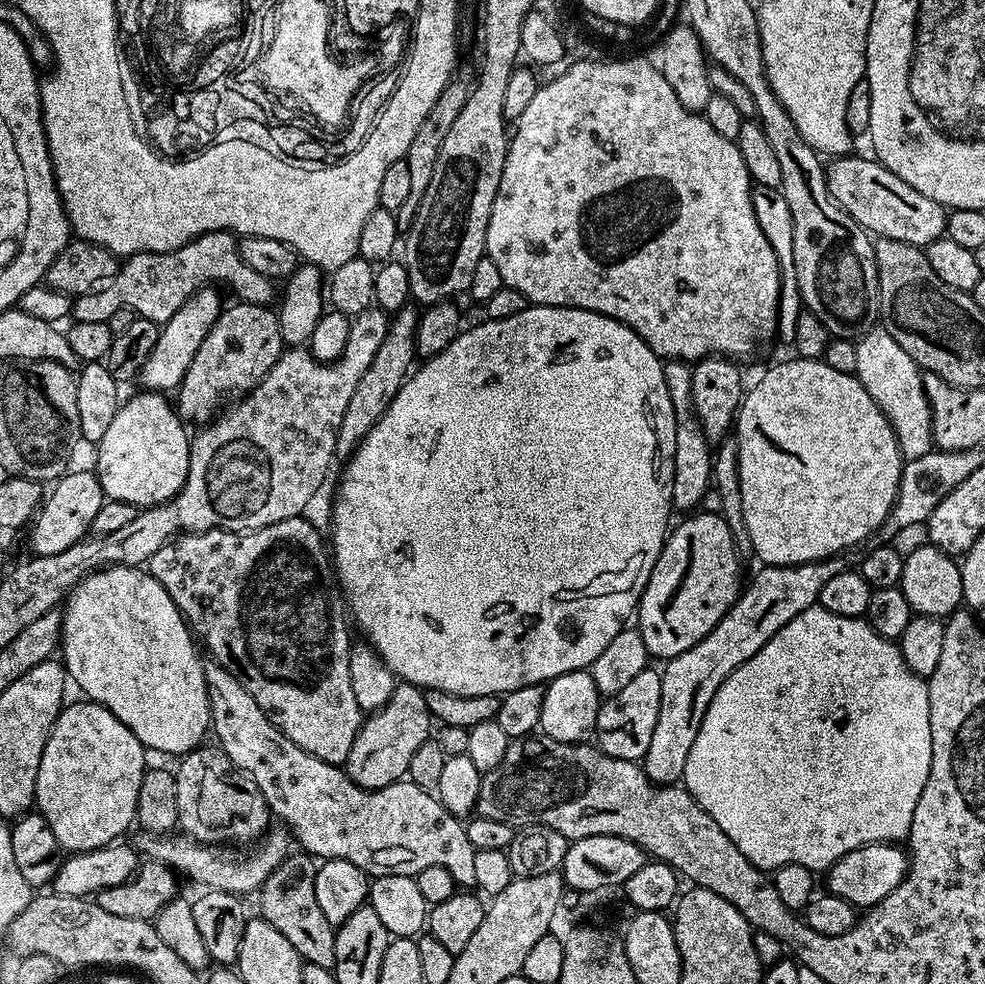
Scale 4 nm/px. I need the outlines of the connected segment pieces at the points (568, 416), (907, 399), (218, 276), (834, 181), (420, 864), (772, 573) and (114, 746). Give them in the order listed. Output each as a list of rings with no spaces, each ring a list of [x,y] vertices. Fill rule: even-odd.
[[[538,304],[538,305],[535,305],[535,306],[530,306],[530,307],[528,307],[528,308],[527,308],[527,309],[526,309],[526,310],[522,310],[522,314],[513,314],[513,315],[512,315],[512,316],[511,316],[511,317],[510,317],[510,318],[502,318],[502,319],[501,319],[501,320],[490,320],[490,319],[485,319],[485,320],[484,320],[484,321],[483,321],[483,323],[484,323],[484,324],[476,324],[476,325],[474,325],[474,326],[473,326],[473,328],[468,328],[468,327],[465,327],[465,328],[464,328],[464,329],[463,329],[463,331],[461,331],[461,333],[460,333],[460,335],[458,335],[458,336],[456,336],[456,337],[455,337],[455,338],[454,338],[454,342],[450,342],[450,346],[446,346],[446,350],[442,350],[442,354],[434,354],[434,355],[433,355],[433,356],[430,356],[430,357],[427,357],[427,359],[425,359],[425,360],[424,360],[424,361],[423,361],[423,363],[421,363],[421,364],[424,364],[424,365],[422,365],[422,366],[421,366],[421,368],[420,368],[420,365],[419,365],[419,367],[417,367],[417,368],[416,368],[416,369],[415,369],[415,371],[413,371],[413,372],[412,372],[412,373],[411,373],[411,375],[409,375],[409,377],[408,377],[408,379],[407,379],[407,380],[405,380],[405,382],[404,382],[404,384],[403,384],[403,386],[402,386],[402,387],[401,387],[401,388],[400,388],[400,389],[399,389],[399,390],[398,390],[398,394],[397,394],[397,395],[396,395],[396,397],[394,397],[394,398],[393,398],[393,400],[392,400],[392,401],[391,401],[391,402],[390,402],[390,406],[389,406],[389,407],[388,407],[388,409],[387,409],[387,410],[386,410],[386,414],[382,414],[382,418],[381,418],[381,419],[380,419],[380,420],[379,420],[379,421],[378,421],[378,422],[377,422],[377,424],[376,424],[376,425],[374,425],[374,427],[373,427],[373,428],[372,428],[372,429],[370,429],[370,430],[369,430],[369,431],[368,431],[368,433],[367,433],[367,434],[366,434],[366,438],[365,438],[365,439],[364,439],[364,441],[363,441],[363,442],[361,442],[361,443],[360,443],[360,444],[359,444],[359,445],[358,445],[358,446],[357,446],[357,447],[356,447],[356,451],[355,451],[355,452],[353,452],[353,453],[352,453],[352,455],[351,455],[351,456],[349,456],[349,457],[347,457],[347,460],[346,460],[346,463],[345,463],[345,464],[348,464],[348,465],[346,465],[346,466],[345,466],[345,468],[344,468],[344,473],[342,473],[342,474],[341,474],[341,476],[340,476],[340,489],[338,489],[338,490],[337,490],[337,492],[336,492],[336,496],[337,496],[337,500],[336,500],[336,501],[334,501],[334,502],[333,502],[333,504],[332,504],[332,528],[333,528],[333,532],[332,532],[332,540],[331,540],[331,536],[330,536],[330,548],[331,548],[331,551],[332,551],[332,552],[333,552],[333,553],[334,553],[334,571],[335,571],[335,574],[336,574],[336,579],[337,579],[337,581],[338,581],[338,584],[339,584],[339,587],[340,587],[340,588],[341,588],[341,589],[342,589],[342,595],[343,595],[343,597],[344,597],[344,599],[345,599],[345,601],[346,601],[346,608],[347,608],[347,611],[348,611],[348,612],[349,612],[349,613],[350,613],[350,616],[351,616],[351,619],[352,619],[352,620],[353,620],[353,621],[354,621],[354,624],[355,624],[355,620],[354,620],[354,619],[356,619],[356,624],[357,624],[357,626],[358,626],[358,627],[360,627],[360,628],[361,628],[361,630],[362,630],[362,631],[364,631],[364,632],[365,632],[365,634],[366,634],[366,635],[368,635],[368,637],[366,637],[366,640],[367,640],[367,643],[368,643],[368,644],[369,644],[369,645],[371,645],[371,647],[373,647],[373,648],[375,648],[375,650],[376,650],[376,652],[377,652],[377,654],[378,654],[378,655],[380,655],[380,657],[381,657],[381,658],[382,658],[382,662],[386,662],[386,666],[387,666],[387,667],[388,667],[388,668],[389,668],[389,670],[391,670],[391,672],[392,672],[392,673],[393,673],[393,674],[395,674],[395,675],[396,675],[396,676],[397,676],[397,678],[399,678],[399,679],[400,679],[400,680],[401,680],[401,681],[403,681],[403,683],[405,683],[405,684],[414,684],[414,685],[416,685],[416,686],[417,686],[417,687],[419,687],[419,688],[420,688],[420,689],[423,689],[423,690],[427,690],[427,689],[429,689],[429,688],[433,688],[433,689],[434,689],[434,690],[446,690],[446,691],[447,691],[447,692],[449,692],[449,693],[450,693],[450,694],[458,694],[458,695],[459,695],[459,696],[473,696],[473,695],[474,695],[474,694],[494,694],[494,695],[495,695],[495,696],[498,696],[498,697],[503,697],[503,695],[504,695],[504,693],[505,693],[505,692],[513,692],[513,691],[514,691],[514,690],[518,690],[518,689],[519,689],[519,688],[521,688],[521,687],[522,687],[522,686],[534,686],[534,685],[535,685],[535,684],[542,684],[542,685],[547,685],[547,683],[548,683],[548,681],[549,681],[549,680],[553,680],[553,679],[554,679],[554,678],[558,678],[558,677],[559,677],[559,676],[561,676],[561,675],[562,675],[562,674],[570,674],[570,673],[571,673],[571,672],[583,672],[583,671],[585,671],[585,670],[588,670],[588,669],[591,669],[591,666],[592,666],[592,664],[593,664],[593,663],[594,663],[594,661],[595,661],[595,660],[596,660],[596,659],[597,659],[597,658],[598,658],[598,654],[602,654],[602,650],[606,650],[606,646],[610,646],[610,642],[614,642],[614,638],[615,638],[615,637],[616,637],[616,635],[618,635],[618,633],[619,633],[619,632],[622,632],[622,631],[624,631],[624,629],[625,629],[625,627],[626,627],[626,625],[627,625],[627,624],[628,624],[628,623],[629,623],[629,621],[631,621],[631,620],[628,620],[628,619],[630,619],[630,618],[631,618],[631,616],[632,616],[632,619],[633,619],[633,616],[634,616],[634,613],[635,613],[635,612],[636,612],[636,611],[637,611],[637,608],[638,608],[638,605],[639,605],[639,603],[640,603],[640,595],[642,595],[642,593],[643,593],[643,592],[644,592],[644,587],[645,587],[645,586],[646,586],[646,582],[647,582],[647,581],[648,581],[648,579],[649,579],[649,578],[650,578],[650,574],[651,574],[651,573],[652,573],[652,571],[653,571],[653,570],[654,570],[654,566],[655,566],[655,565],[656,565],[656,560],[657,560],[657,558],[659,558],[659,557],[660,557],[660,551],[662,551],[662,550],[663,550],[663,549],[664,549],[664,542],[665,542],[665,539],[666,539],[666,537],[667,537],[667,535],[668,535],[668,533],[669,533],[669,531],[670,531],[670,523],[669,523],[669,524],[668,524],[668,512],[669,512],[669,513],[670,513],[670,489],[671,489],[671,487],[672,487],[672,479],[673,479],[673,478],[674,478],[674,438],[675,438],[675,437],[676,437],[676,411],[675,411],[675,410],[674,410],[674,406],[673,406],[673,405],[672,405],[672,403],[671,403],[671,402],[670,402],[670,390],[666,390],[666,378],[665,378],[665,377],[664,377],[664,366],[665,366],[665,361],[664,361],[664,360],[663,360],[663,359],[661,359],[661,357],[658,357],[658,356],[656,356],[656,355],[655,355],[655,354],[654,354],[654,350],[650,350],[650,346],[649,346],[649,345],[648,345],[648,344],[647,344],[647,342],[646,342],[646,341],[644,341],[644,340],[643,340],[643,339],[642,339],[642,337],[640,337],[640,336],[639,336],[639,335],[638,335],[638,333],[636,333],[636,331],[634,331],[634,330],[633,330],[633,329],[632,329],[632,328],[631,328],[631,327],[630,327],[630,326],[626,326],[626,325],[625,325],[625,324],[623,324],[623,323],[622,323],[622,322],[618,322],[618,321],[617,321],[617,320],[615,320],[615,319],[614,319],[614,318],[610,318],[610,317],[609,317],[609,316],[607,316],[607,315],[606,315],[606,314],[598,314],[598,313],[597,313],[597,312],[591,312],[591,311],[590,311],[590,310],[582,310],[582,309],[581,309],[581,308],[559,308],[559,307],[558,307],[558,306],[550,306],[550,305],[549,305],[549,304]]]
[[[882,326],[874,327],[859,337],[856,348],[857,368],[854,375],[860,379],[862,386],[866,386],[870,398],[874,398],[874,402],[878,402],[882,414],[886,414],[886,418],[892,423],[892,428],[896,431],[896,441],[900,443],[901,453],[908,460],[913,460],[922,454],[933,451],[932,411],[930,402],[926,398],[924,372],[920,365],[914,362],[914,358],[910,358],[910,354],[906,354],[906,350],[902,350],[902,346],[898,346],[898,342]]]
[[[214,230],[169,252],[139,252],[127,257],[117,267],[116,277],[102,290],[73,299],[70,316],[75,322],[107,324],[114,310],[135,308],[139,319],[164,325],[167,320],[174,318],[174,310],[178,310],[186,298],[193,296],[200,288],[209,286],[229,288],[236,292],[235,299],[245,304],[268,306],[273,303],[273,281],[242,262],[240,246],[233,233]]]
[[[849,154],[833,159],[827,165],[828,189],[836,199],[836,203],[848,211],[854,218],[854,222],[858,222],[864,227],[865,232],[876,238],[885,236],[894,238],[898,242],[917,246],[927,246],[930,242],[941,239],[945,235],[948,226],[948,212],[943,204],[934,202],[934,198],[926,198],[926,194],[918,194],[918,190],[914,190],[914,186],[910,186],[910,182],[902,182],[902,178],[898,178],[898,174],[891,172],[879,160],[875,158],[867,160],[864,156],[856,155]]]
[[[205,663],[204,677],[206,690],[210,698],[210,714],[212,715],[211,731],[216,732],[215,743],[220,751],[225,752],[230,762],[240,772],[245,772],[256,783],[258,790],[268,804],[269,813],[276,816],[281,825],[287,828],[291,839],[296,840],[301,849],[313,858],[325,860],[345,860],[354,862],[369,877],[378,876],[411,876],[415,878],[426,866],[442,866],[450,870],[457,885],[474,885],[474,854],[476,848],[470,846],[470,838],[466,838],[465,821],[458,816],[451,816],[440,805],[439,799],[429,789],[419,788],[411,780],[403,778],[382,789],[362,789],[347,776],[345,769],[339,764],[322,762],[322,758],[314,758],[314,754],[306,754],[282,730],[278,730],[266,718],[264,711],[250,698],[246,686],[230,674],[220,664]]]
[[[841,554],[829,556],[827,560],[817,560],[815,564],[769,564],[761,567],[759,569],[761,572],[749,584],[747,581],[734,606],[730,606],[722,622],[718,622],[718,626],[714,626],[714,630],[710,630],[706,638],[702,638],[702,642],[690,646],[690,650],[678,654],[663,665],[660,672],[662,702],[658,706],[658,726],[654,726],[654,735],[650,737],[650,746],[646,749],[642,761],[644,773],[652,779],[653,784],[672,786],[683,781],[686,758],[690,758],[690,746],[694,746],[694,738],[698,738],[702,718],[710,702],[714,702],[714,694],[718,694],[724,679],[734,674],[734,670],[738,670],[742,662],[754,658],[754,654],[758,654],[758,650],[762,650],[762,646],[766,646],[766,642],[770,642],[770,638],[774,638],[774,634],[778,634],[778,630],[782,630],[782,626],[786,626],[790,618],[802,614],[802,610],[813,607],[820,599],[822,586],[826,586],[826,582],[830,582],[834,574],[849,567],[848,558],[847,555]]]
[[[83,702],[61,707],[60,717],[54,722],[42,762],[38,762],[35,807],[50,822],[54,838],[58,838],[65,853],[93,852],[107,844],[117,843],[128,827],[133,827],[138,806],[138,786],[146,771],[146,749],[135,734],[110,710],[100,704]]]

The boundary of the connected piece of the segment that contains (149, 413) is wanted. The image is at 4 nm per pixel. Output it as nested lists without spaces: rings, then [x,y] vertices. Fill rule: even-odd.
[[[147,390],[138,392],[136,397],[132,396],[129,400],[127,397],[121,403],[114,422],[110,422],[106,434],[102,434],[99,442],[98,475],[107,499],[133,504],[137,510],[143,510],[164,504],[180,493],[180,485],[188,473],[190,436],[189,433],[180,432],[180,414],[174,410],[173,401],[167,395]]]

